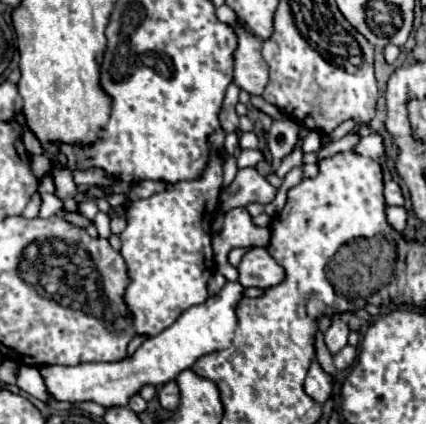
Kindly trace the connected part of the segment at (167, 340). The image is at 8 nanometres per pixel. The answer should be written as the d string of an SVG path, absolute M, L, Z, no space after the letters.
M227 282L225 288L199 306L185 310L167 330L147 338L135 354L119 362L83 362L79 366L41 366L39 374L45 382L47 394L59 402L97 402L105 408L127 406L143 386L163 386L175 380L183 370L205 354L221 350L231 344L239 326L235 306L241 300L243 286L239 282Z

